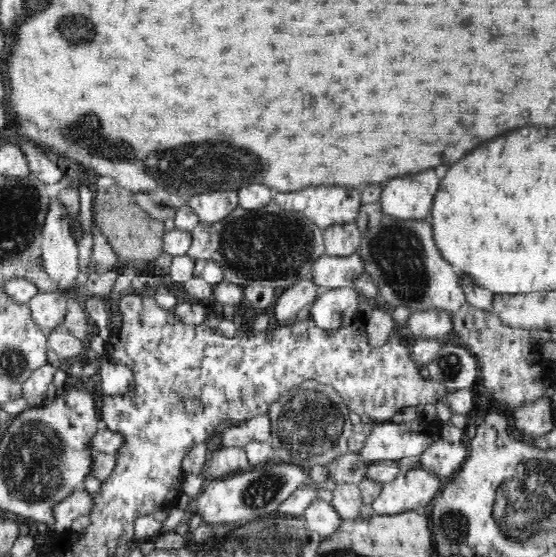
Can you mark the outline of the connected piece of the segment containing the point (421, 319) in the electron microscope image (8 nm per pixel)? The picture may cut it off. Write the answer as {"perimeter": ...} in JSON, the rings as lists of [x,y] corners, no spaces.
{"perimeter":[[[431,309],[427,312],[417,311],[411,313],[403,325],[414,338],[430,338],[446,341],[453,330],[453,323],[449,320],[449,313]]]}

